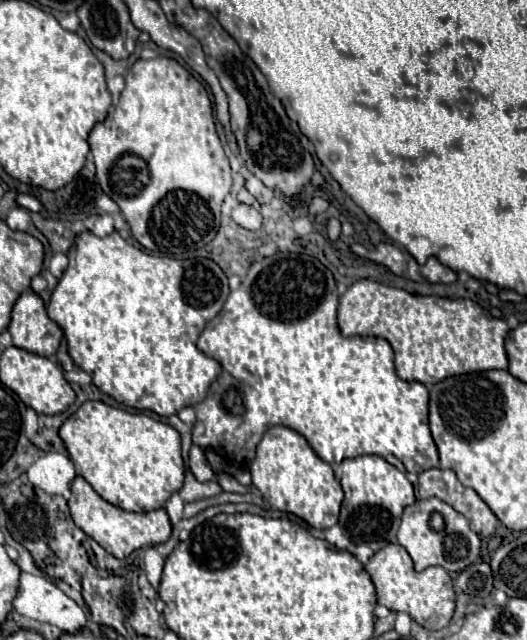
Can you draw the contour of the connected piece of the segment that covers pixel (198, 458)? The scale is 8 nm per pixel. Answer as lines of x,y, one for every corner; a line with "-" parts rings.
194,445
190,449
190,471
194,473
194,477
198,481
210,481
214,479
214,471
210,467
210,463
206,461
206,455
204,455
204,449

